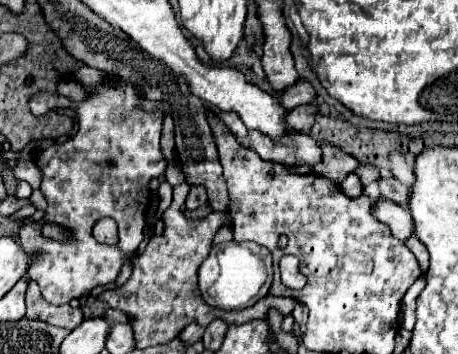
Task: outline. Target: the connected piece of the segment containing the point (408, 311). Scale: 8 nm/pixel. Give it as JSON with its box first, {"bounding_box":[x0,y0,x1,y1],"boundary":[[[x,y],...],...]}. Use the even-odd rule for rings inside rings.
{"bounding_box":[401,272,427,331],"boundary":[[[426,272],[421,274],[415,283],[408,289],[401,307],[401,327],[408,331],[414,329],[416,323],[416,299],[426,286],[427,275]]]}

